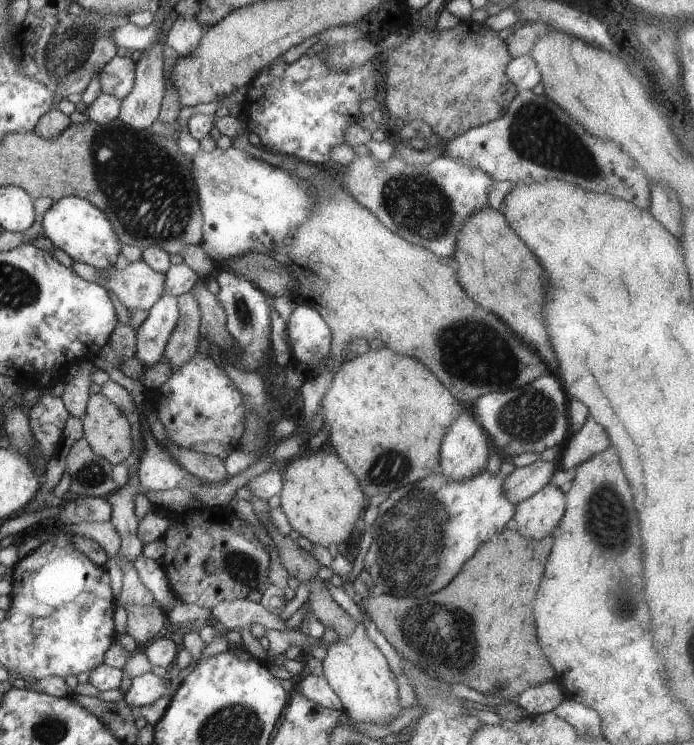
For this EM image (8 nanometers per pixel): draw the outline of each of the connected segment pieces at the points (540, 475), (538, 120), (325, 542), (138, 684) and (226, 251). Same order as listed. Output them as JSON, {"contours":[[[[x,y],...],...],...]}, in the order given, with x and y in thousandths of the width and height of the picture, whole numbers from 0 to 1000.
{"contours":[[[[778,617],[756,627],[741,628],[733,638],[726,639],[728,647],[723,652],[729,659],[729,671],[735,671],[741,679],[749,677],[790,651],[803,631],[801,619]]],[[[764,119],[748,122],[723,158],[677,172],[638,191],[634,195],[640,212],[692,226],[713,243],[772,247],[804,239],[841,255],[886,263],[919,279],[935,281],[938,275],[937,244],[928,228],[882,188],[844,177],[839,166],[824,161],[818,150],[798,140],[785,125],[771,126]]],[[[464,603],[437,609],[414,624],[408,636],[409,652],[403,660],[403,682],[421,711],[454,733],[478,737],[499,728],[522,685],[530,681],[516,642],[488,612],[470,609]]],[[[222,903],[193,909],[186,925],[179,930],[180,942],[187,950],[219,945],[236,934],[242,915],[242,909],[231,910]]],[[[311,197],[303,204],[288,200],[277,211],[277,239],[282,247],[293,290],[293,314],[288,330],[311,352],[334,349],[334,346],[343,346],[357,338],[389,344],[395,330],[406,328],[409,319],[418,314],[418,309],[441,295],[441,290],[450,279],[450,271],[452,271],[450,260],[441,258],[444,252],[435,250],[435,244],[432,244],[435,240],[427,239],[405,224],[388,220],[337,197],[329,200]]]]}

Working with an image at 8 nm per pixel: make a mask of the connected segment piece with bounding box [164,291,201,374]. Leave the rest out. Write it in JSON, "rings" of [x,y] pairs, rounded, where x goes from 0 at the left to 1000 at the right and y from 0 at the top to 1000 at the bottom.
{"rings":[[[280,395],[256,397],[259,430],[242,455],[236,478],[244,485],[248,502],[259,497],[277,478],[282,478],[287,459],[288,413],[282,408]]]}

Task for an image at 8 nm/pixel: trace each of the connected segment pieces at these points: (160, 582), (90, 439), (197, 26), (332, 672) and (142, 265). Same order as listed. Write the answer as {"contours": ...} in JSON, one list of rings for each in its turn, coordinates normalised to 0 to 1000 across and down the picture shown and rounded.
{"contours":[[[[206,742],[193,752],[196,768],[205,784],[207,784],[222,801],[225,809],[231,809],[238,820],[248,819],[258,809],[245,789],[242,776],[233,765],[231,750],[210,748]]],[[[150,529],[130,530],[117,565],[120,588],[133,607],[164,624],[187,612],[193,596],[190,572],[180,554]]],[[[252,19],[241,38],[238,56],[254,67],[258,75],[277,75],[288,62],[295,39],[297,36],[282,27],[282,21]]],[[[516,836],[504,854],[487,856],[480,863],[476,863],[470,872],[473,872],[470,882],[463,887],[465,907],[490,938],[499,961],[510,970],[533,969],[535,972],[548,972],[549,974],[563,972],[568,962],[571,964],[579,953],[576,932],[573,932],[573,918],[556,882],[542,864],[530,856],[530,848],[527,848],[524,836]]],[[[205,349],[186,353],[184,357],[177,361],[159,357],[159,360],[150,360],[150,362],[141,362],[141,360],[135,360],[124,353],[107,350],[102,361],[107,362],[115,373],[150,384],[150,387],[156,389],[154,392],[160,396],[166,395],[171,407],[177,408],[184,416],[216,416],[223,409],[223,405],[236,395],[238,368],[222,365],[222,362]]]]}

